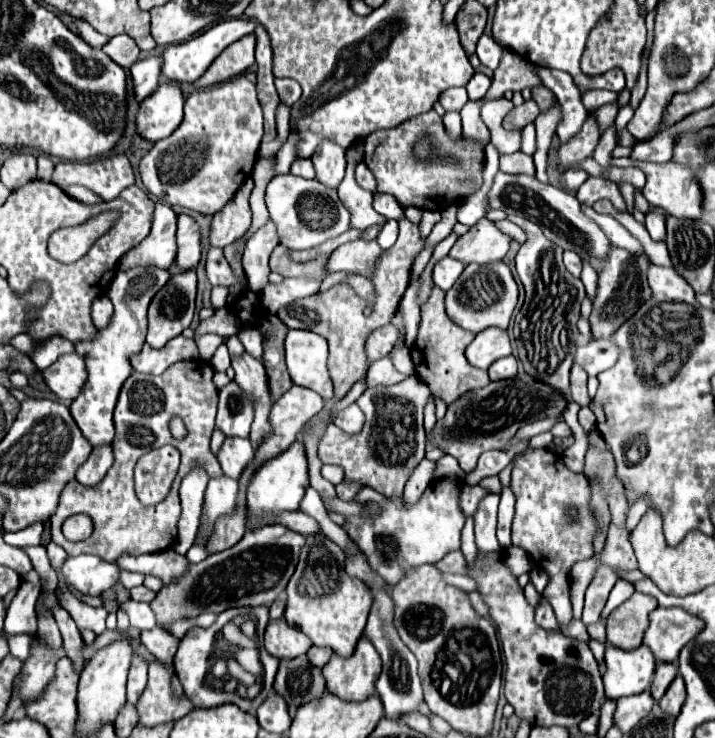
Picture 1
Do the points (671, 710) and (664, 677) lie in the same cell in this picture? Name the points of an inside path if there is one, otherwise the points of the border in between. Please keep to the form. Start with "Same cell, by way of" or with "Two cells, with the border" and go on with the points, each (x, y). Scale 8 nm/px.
Two cells, with the border (658, 702), (668, 691), (668, 688), (671, 687), (676, 676), (679, 675)

